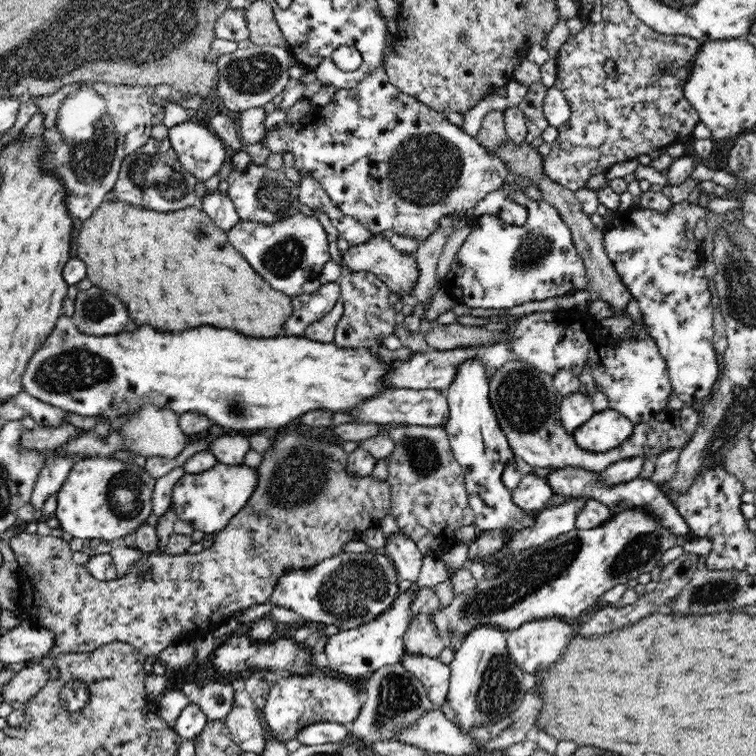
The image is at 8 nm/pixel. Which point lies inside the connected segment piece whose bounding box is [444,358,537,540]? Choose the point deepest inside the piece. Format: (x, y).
(475, 436)

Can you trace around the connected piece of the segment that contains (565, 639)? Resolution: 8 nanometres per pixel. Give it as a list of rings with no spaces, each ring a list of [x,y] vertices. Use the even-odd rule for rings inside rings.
[[[544,618],[544,620],[530,620],[522,624],[520,628],[512,630],[507,636],[507,649],[517,667],[531,675],[536,672],[546,672],[550,664],[554,664],[560,656],[562,650],[568,646],[572,631],[576,625],[569,620]]]

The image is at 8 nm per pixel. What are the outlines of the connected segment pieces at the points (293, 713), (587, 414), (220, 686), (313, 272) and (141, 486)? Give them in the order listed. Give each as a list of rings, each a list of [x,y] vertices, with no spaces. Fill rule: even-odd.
[[[281,675],[270,689],[263,706],[264,719],[269,728],[282,739],[282,742],[294,740],[300,728],[310,724],[331,722],[344,725],[352,724],[352,720],[360,714],[360,697],[349,683],[342,679],[316,677],[315,675],[285,676]]]
[[[574,392],[564,396],[560,404],[559,417],[563,427],[572,435],[572,432],[588,422],[595,413],[591,398],[587,394]]]
[[[214,681],[202,686],[197,705],[206,715],[207,720],[224,720],[234,702],[234,688],[230,683]]]
[[[301,211],[271,225],[240,220],[226,235],[256,273],[274,289],[291,297],[302,294],[302,284],[318,279],[322,268],[331,261],[328,238],[318,217],[307,216]]]
[[[86,457],[74,464],[62,489],[58,492],[53,522],[68,538],[114,541],[135,534],[153,514],[152,494],[156,478],[136,464],[111,458]]]

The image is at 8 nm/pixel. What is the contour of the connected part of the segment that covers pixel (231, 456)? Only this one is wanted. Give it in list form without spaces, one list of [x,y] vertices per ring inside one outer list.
[[[241,433],[225,434],[216,437],[208,444],[208,451],[218,459],[219,463],[228,465],[243,465],[244,456],[250,452],[250,442]]]

